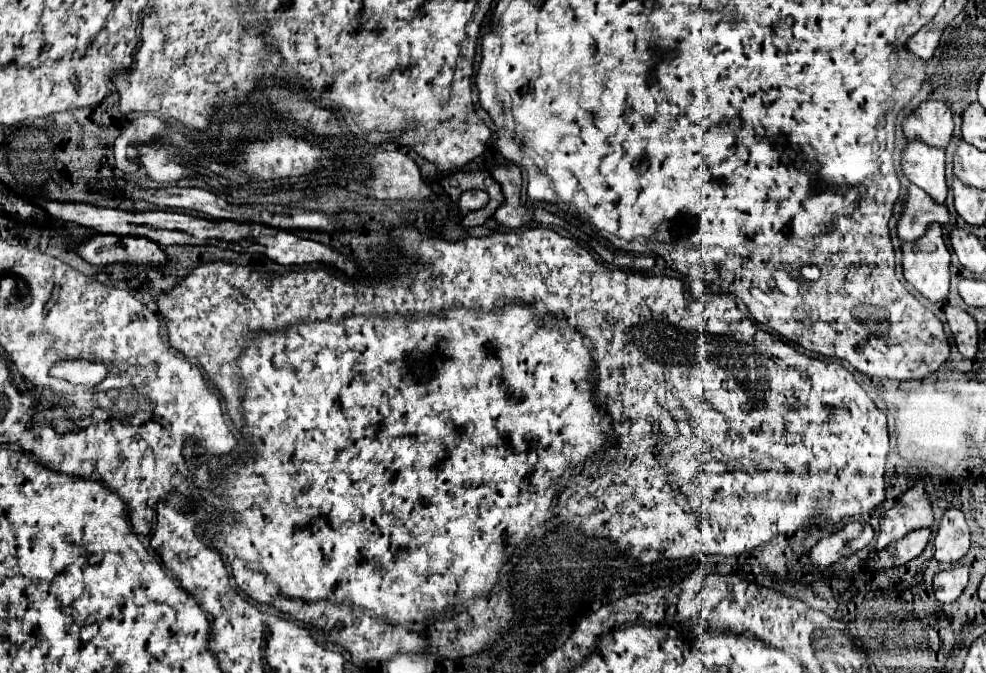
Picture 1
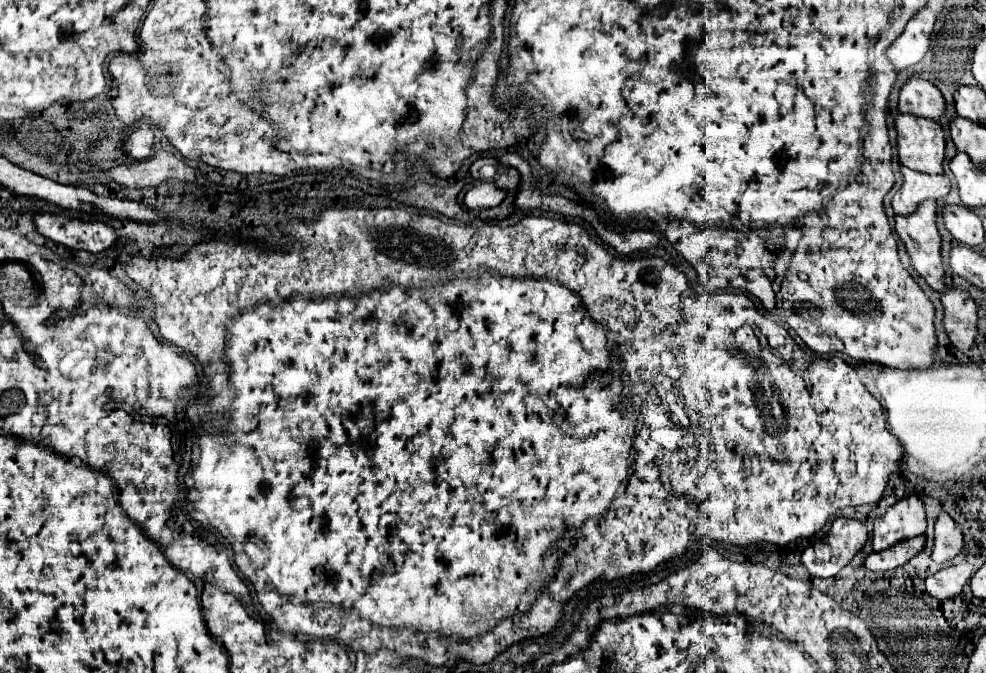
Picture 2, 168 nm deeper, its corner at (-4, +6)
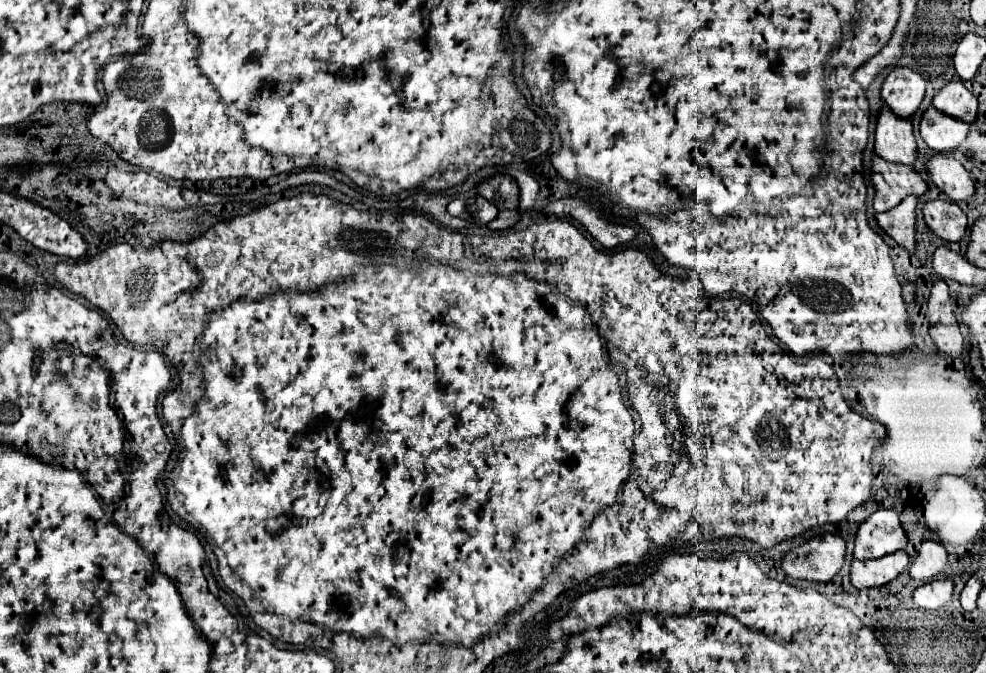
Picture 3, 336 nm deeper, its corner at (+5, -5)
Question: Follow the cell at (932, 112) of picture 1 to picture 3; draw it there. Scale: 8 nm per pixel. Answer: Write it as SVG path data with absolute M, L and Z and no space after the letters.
M896 67L882 85L882 99L884 103L898 115L900 119L912 119L924 99L926 81L920 73Z

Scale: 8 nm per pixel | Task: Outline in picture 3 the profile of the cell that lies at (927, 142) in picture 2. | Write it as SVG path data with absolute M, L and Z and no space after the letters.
M884 105L878 115L876 125L876 155L890 163L914 165L918 159L918 145L914 139L914 129L908 119L898 119Z

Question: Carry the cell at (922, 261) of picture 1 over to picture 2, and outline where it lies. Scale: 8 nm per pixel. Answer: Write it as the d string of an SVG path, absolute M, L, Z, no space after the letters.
M923 200L911 216L895 214L895 228L907 246L911 264L925 278L925 282L943 292L943 266L941 266L941 236L935 226L935 202Z

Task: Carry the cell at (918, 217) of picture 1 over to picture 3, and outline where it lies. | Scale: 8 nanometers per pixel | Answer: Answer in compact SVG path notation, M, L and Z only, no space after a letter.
M874 157L870 179L876 185L876 213L894 209L908 195L922 197L928 193L928 183L920 177L920 173L916 173L912 167L902 167L900 163L886 163L882 157Z

